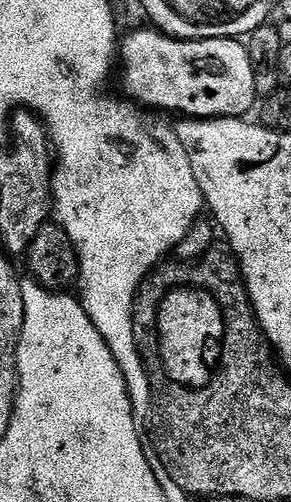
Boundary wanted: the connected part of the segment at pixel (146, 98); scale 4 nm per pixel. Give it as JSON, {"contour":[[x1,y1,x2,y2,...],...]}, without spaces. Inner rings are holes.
{"contour":[[156,28,137,30,124,35,119,46,119,74,124,97,128,101,153,112,170,110,186,118,241,118,258,101,255,72,251,72,251,56,247,56,245,42,235,38,173,38]]}

